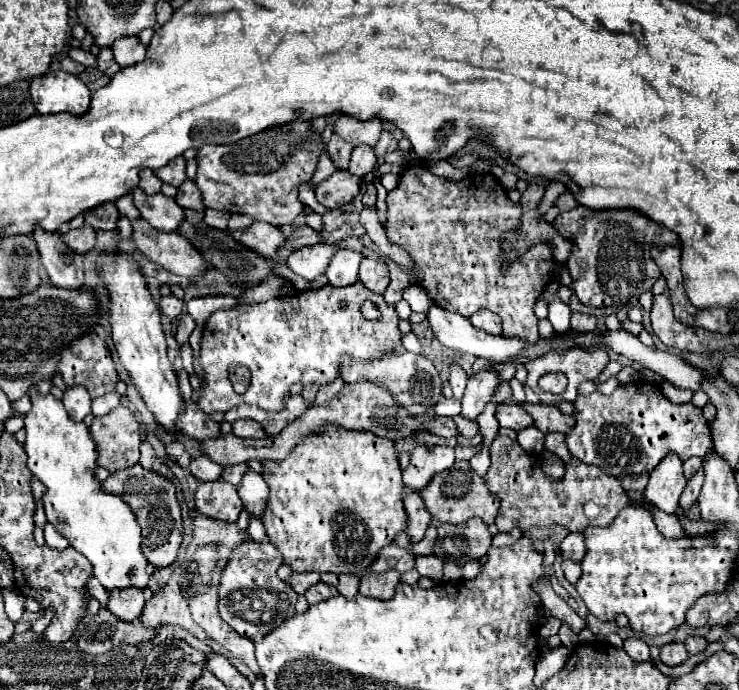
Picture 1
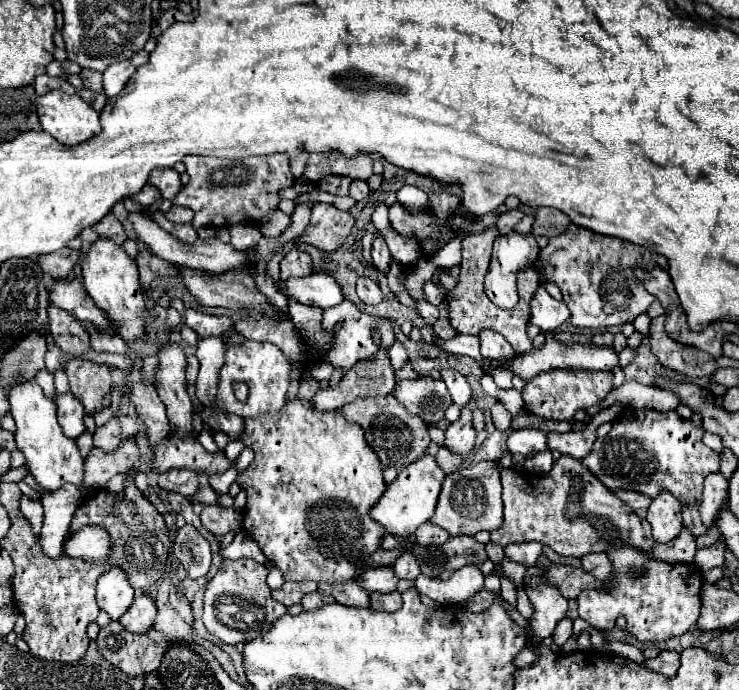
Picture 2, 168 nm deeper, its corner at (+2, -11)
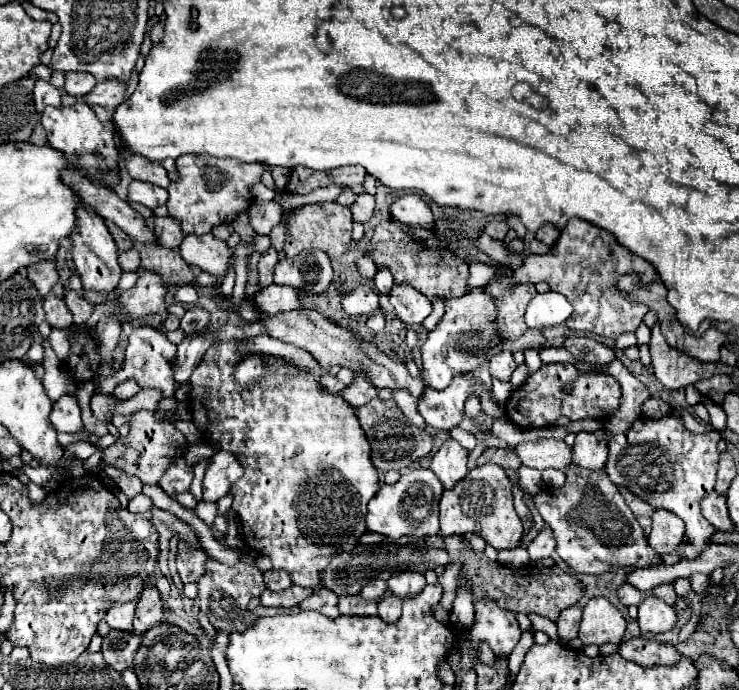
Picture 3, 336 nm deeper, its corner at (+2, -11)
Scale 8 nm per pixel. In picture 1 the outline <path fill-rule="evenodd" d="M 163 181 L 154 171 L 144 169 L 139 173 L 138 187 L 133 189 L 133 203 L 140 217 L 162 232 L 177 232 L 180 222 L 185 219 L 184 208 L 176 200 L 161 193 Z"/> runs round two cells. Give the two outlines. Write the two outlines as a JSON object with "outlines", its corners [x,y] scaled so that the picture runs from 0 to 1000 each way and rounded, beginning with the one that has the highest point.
{"outlines":[[[[195,245],[188,251],[188,274],[192,274],[195,280],[207,283],[218,278],[221,262],[217,262],[208,248],[203,245]]],[[[183,271],[179,281],[191,317],[200,320],[214,335],[230,338],[242,333],[250,310],[249,301],[244,300],[238,290],[218,278],[200,283],[188,271]]]]}

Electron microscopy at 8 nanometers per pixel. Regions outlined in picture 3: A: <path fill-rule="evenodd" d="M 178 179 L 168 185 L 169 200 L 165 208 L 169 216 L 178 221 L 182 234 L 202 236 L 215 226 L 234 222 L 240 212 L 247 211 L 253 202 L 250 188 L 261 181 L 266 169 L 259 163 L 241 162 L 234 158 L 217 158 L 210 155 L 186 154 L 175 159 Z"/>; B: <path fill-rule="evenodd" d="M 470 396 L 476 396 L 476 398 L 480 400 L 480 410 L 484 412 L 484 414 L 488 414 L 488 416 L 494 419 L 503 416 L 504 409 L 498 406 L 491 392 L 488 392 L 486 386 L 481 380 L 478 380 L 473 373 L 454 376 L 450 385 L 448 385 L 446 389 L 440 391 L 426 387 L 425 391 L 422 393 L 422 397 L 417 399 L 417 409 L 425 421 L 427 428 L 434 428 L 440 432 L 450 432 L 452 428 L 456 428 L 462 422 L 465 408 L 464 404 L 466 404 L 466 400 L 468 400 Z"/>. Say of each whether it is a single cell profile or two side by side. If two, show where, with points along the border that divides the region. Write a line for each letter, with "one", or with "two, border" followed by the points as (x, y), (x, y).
A: one
B: one

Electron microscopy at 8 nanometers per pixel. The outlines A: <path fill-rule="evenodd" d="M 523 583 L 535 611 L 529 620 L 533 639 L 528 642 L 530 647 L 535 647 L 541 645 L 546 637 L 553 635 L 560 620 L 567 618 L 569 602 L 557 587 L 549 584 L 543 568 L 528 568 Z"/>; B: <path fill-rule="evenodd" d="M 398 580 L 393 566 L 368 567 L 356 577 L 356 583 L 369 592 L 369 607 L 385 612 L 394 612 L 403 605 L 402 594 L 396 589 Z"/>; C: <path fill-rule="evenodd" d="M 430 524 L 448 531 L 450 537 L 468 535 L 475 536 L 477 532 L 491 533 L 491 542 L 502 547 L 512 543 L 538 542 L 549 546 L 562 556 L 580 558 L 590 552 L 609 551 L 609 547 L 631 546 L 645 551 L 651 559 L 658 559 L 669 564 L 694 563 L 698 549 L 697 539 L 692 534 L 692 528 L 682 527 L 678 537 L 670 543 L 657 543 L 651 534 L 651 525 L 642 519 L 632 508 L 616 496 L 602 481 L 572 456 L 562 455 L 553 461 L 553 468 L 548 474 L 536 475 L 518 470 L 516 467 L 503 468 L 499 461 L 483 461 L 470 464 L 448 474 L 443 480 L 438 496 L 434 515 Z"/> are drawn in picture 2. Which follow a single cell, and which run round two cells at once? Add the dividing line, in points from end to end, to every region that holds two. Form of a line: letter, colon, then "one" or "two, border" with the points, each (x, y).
A: one
B: two, border (396, 590), (387, 592), (372, 591), (369, 593)
C: two, border (495, 461), (502, 489), (502, 520), (501, 525), (491, 533)

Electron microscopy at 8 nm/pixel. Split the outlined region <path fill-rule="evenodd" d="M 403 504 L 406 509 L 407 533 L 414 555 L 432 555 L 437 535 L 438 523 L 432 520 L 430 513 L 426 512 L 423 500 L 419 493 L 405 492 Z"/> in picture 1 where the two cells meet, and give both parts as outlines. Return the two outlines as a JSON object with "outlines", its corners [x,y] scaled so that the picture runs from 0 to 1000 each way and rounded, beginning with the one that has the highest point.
{"outlines":[[[[549,712],[548,719],[545,719],[545,730],[551,748],[548,772],[551,772],[558,791],[575,777],[574,772],[583,758],[585,748],[576,742],[567,714]]],[[[583,754],[583,758],[581,758],[579,767],[576,767],[574,772],[575,777],[566,787],[560,787],[560,790],[555,791],[555,797],[560,804],[585,804],[586,803],[587,787],[593,780],[591,765],[593,765],[593,758]]]]}

